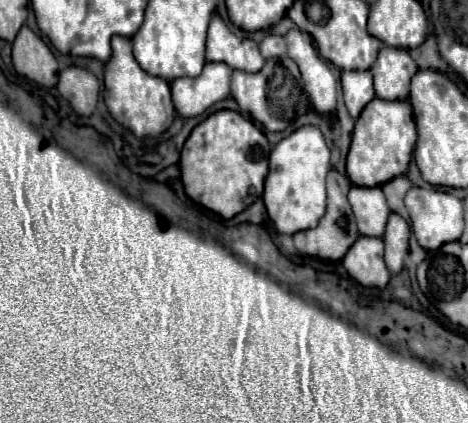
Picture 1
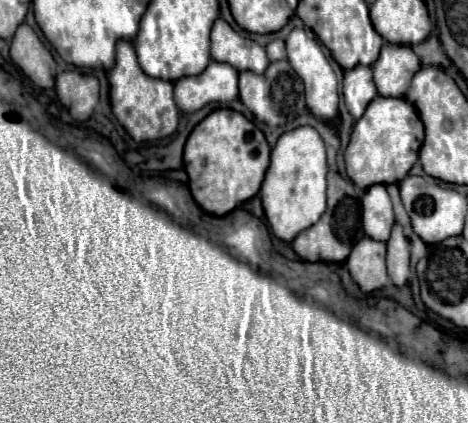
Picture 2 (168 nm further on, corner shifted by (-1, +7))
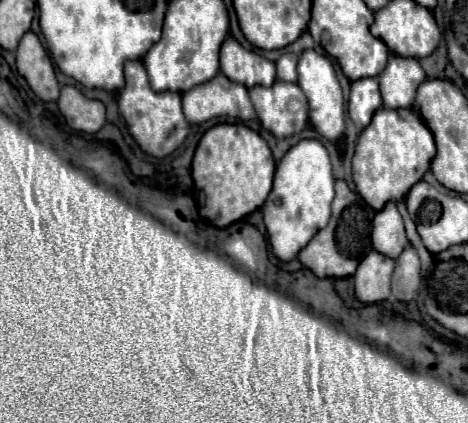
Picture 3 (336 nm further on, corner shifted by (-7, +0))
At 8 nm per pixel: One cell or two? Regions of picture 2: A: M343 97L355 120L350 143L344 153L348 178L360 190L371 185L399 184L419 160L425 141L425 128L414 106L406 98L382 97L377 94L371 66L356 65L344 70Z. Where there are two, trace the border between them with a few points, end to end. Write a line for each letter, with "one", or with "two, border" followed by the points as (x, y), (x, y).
A: two, border (377, 94), (365, 107), (364, 112), (355, 120)

